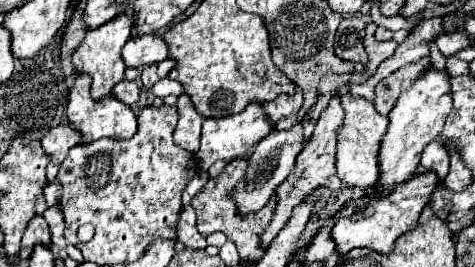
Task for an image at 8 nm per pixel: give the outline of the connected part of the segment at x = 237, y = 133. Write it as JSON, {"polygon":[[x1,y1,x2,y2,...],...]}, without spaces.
{"polygon":[[249,103,247,109,243,109,237,115,221,117,221,119,205,119,201,129,201,147,195,153,195,159,203,171,207,171,217,159,233,161,237,157,243,157,255,143,259,143,265,135,269,135,273,129,273,123,267,121,263,107,259,103]]}

